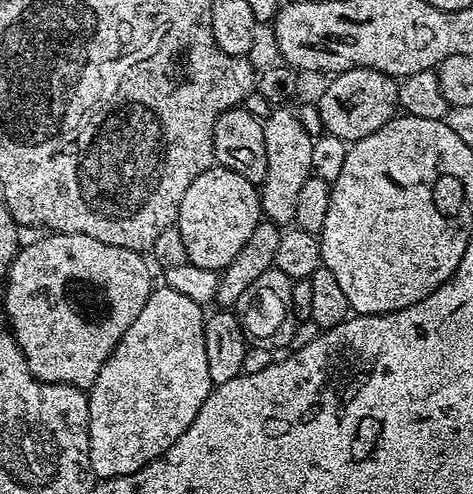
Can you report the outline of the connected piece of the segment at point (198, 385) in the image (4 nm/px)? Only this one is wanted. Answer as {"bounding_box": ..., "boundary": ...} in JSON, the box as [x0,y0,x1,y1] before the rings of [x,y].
{"bounding_box":[88,287,214,478],"boundary":[[[167,287],[153,288],[146,307],[130,323],[130,331],[122,335],[88,393],[90,463],[97,478],[121,477],[138,471],[155,457],[161,457],[178,435],[194,423],[202,403],[206,403],[214,388],[206,367],[205,320],[205,310],[194,299],[186,299],[186,295],[178,295],[178,291]]]}

